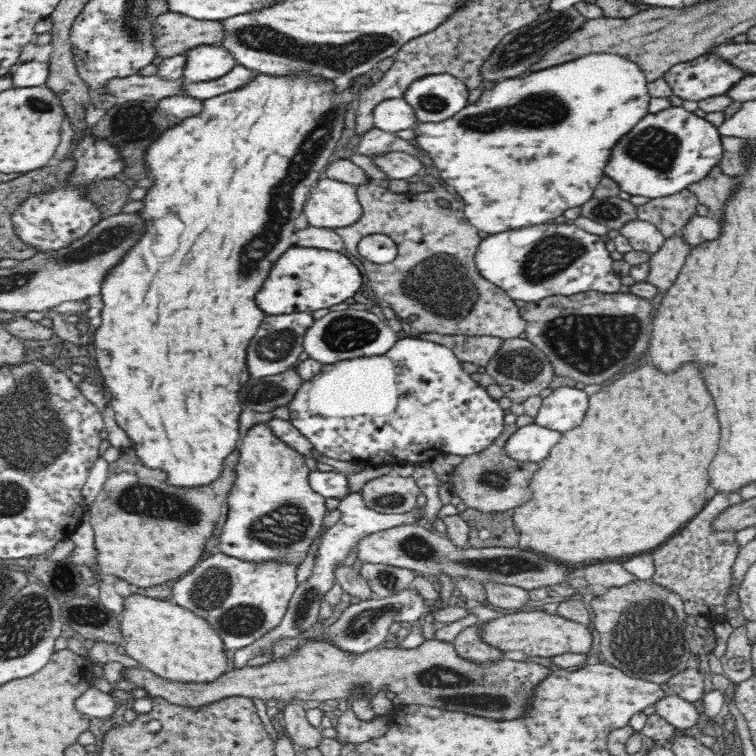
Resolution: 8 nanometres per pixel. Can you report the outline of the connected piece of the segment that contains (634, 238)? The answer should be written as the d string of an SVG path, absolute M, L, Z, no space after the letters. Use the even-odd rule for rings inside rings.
M630 220L625 226L618 231L624 235L631 244L633 250L642 250L650 253L655 253L667 239L660 233L656 226L650 222L643 220Z

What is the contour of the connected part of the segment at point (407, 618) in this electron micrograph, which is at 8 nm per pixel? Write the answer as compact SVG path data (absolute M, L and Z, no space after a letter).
M412 582L410 588L406 588L398 594L392 594L392 596L384 598L372 598L348 606L342 610L342 614L338 616L333 624L326 626L322 632L318 632L316 638L327 640L344 652L364 654L364 652L383 645L392 622L409 622L413 624L426 610L428 609L424 604L424 598L422 595L418 595L416 589L414 589L414 582Z

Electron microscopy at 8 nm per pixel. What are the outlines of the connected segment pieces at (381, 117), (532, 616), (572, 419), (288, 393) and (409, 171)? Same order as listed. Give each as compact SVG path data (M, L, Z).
M403 98L384 100L373 110L373 121L376 128L389 133L413 128L418 122L415 110Z
M545 611L517 612L500 616L489 622L481 623L480 633L482 633L484 643L492 647L504 652L520 650L527 656L546 658L566 655L568 652L588 655L592 650L592 634L586 625Z
M558 387L546 398L534 417L534 423L560 433L582 424L588 408L588 395L576 387Z
M295 368L280 374L250 377L242 388L239 388L242 408L251 408L254 412L272 412L278 406L288 406L297 392L303 392L306 382Z
M389 152L382 156L376 155L372 158L388 178L398 178L400 180L414 180L415 174L427 162L416 158L405 152Z

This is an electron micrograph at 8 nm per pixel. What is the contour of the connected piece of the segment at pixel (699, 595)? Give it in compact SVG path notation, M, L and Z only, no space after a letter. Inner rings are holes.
M718 492L698 516L694 516L680 532L651 552L655 565L651 581L680 595L686 614L694 614L703 622L712 621L712 625L726 620L726 596L730 583L734 581L733 565L740 546L735 541L735 530L713 530L711 522L715 516L726 512L726 508L742 501L737 492Z

